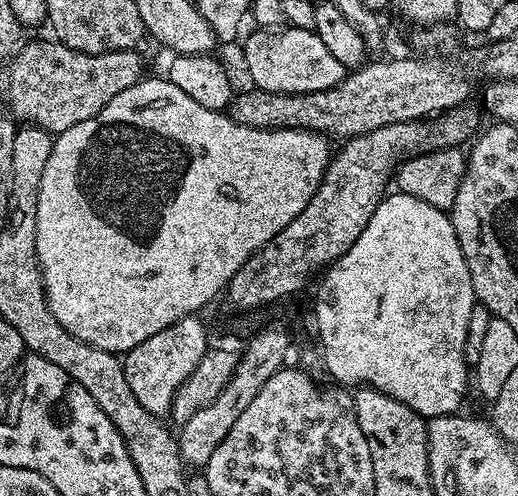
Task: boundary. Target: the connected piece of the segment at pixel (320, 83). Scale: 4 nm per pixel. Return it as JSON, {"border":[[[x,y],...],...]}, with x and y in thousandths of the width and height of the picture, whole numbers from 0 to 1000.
{"border":[[[504,54],[498,67],[488,67],[473,83],[473,139],[481,145],[481,155],[488,161],[486,169],[494,177],[515,183],[517,188],[606,188],[608,183],[624,183],[631,177],[643,177],[654,169],[670,153],[670,133],[654,127],[654,119],[647,119],[647,111],[639,111],[639,103],[631,103],[631,89],[624,87],[612,65],[602,58],[568,58],[564,54]]]}

